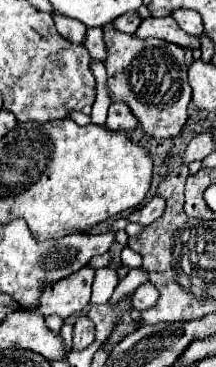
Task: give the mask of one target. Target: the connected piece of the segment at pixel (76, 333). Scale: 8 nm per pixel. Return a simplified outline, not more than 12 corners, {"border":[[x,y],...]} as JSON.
{"border":[[81,315],[73,329],[73,351],[87,349],[95,339],[95,325]]}

